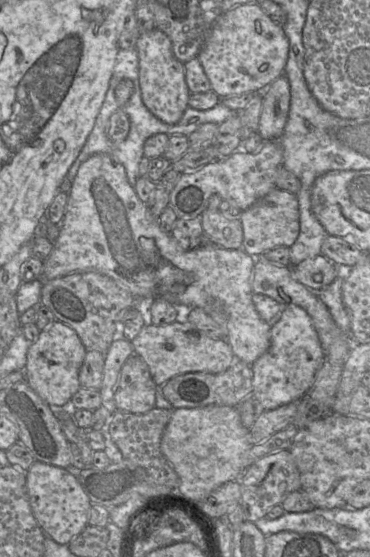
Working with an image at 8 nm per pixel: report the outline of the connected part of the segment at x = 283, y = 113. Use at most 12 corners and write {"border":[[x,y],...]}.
{"border":[[283,74],[263,91],[257,132],[282,135],[290,108]]}

